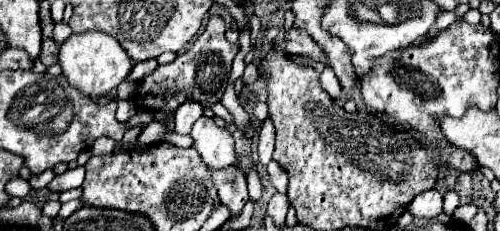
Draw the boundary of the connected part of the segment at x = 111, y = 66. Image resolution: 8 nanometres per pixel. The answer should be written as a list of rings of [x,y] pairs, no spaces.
[[[86,31],[86,33],[72,33],[62,45],[58,53],[58,65],[62,67],[64,77],[72,87],[76,87],[86,97],[104,97],[112,89],[116,89],[132,69],[132,61],[126,51],[120,47],[116,39],[104,35],[102,31]]]

